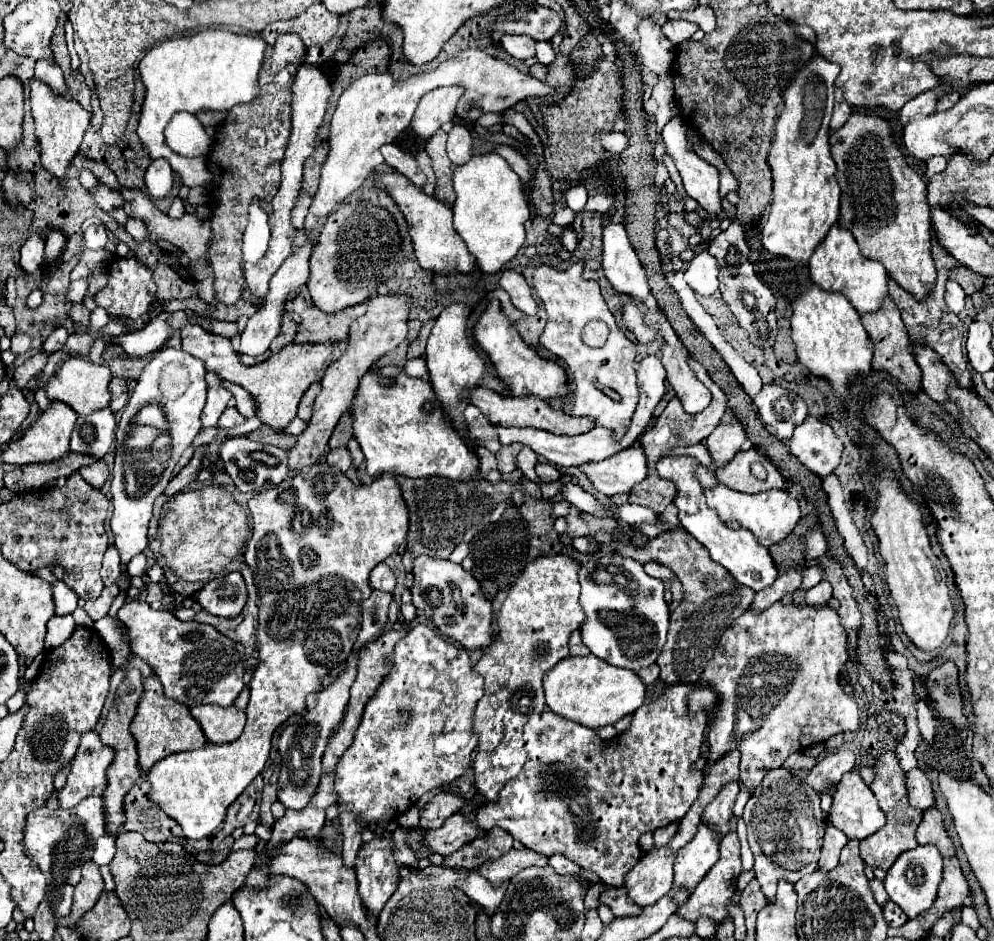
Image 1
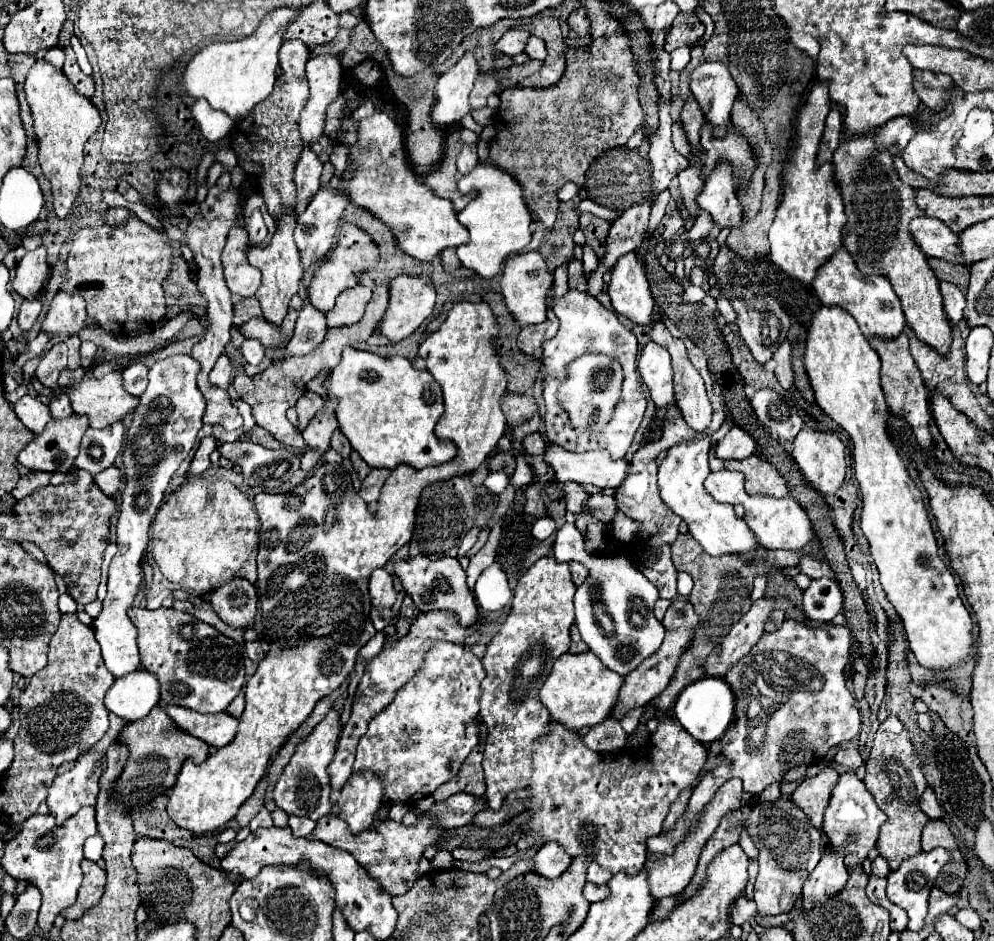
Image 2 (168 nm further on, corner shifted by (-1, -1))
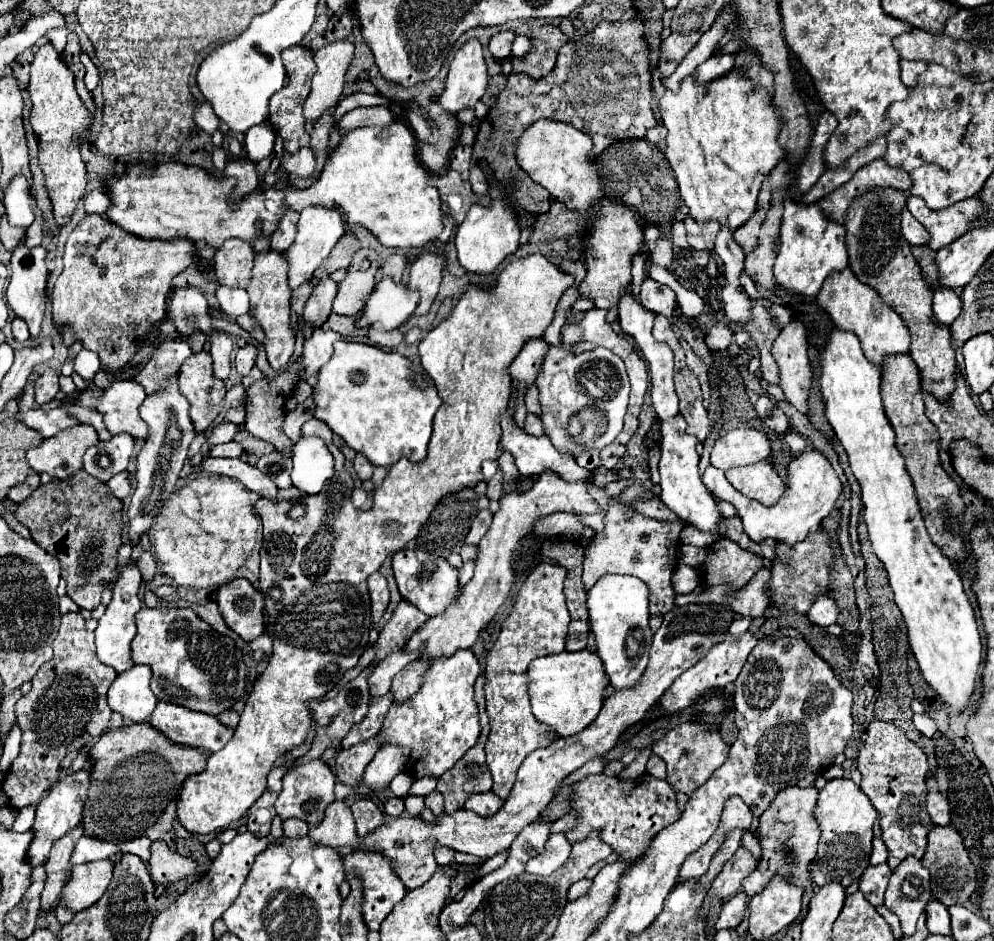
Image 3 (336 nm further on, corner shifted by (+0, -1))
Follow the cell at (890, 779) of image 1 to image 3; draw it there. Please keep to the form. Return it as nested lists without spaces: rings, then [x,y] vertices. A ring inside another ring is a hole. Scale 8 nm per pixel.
[[[872,720],[856,766],[862,772],[860,788],[880,814],[882,840],[888,848],[888,866],[896,870],[906,856],[922,858],[926,852],[926,836],[936,826],[926,812],[926,754],[892,722]]]

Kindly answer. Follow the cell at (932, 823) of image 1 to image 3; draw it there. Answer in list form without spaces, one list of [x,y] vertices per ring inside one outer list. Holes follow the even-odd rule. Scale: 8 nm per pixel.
[[[934,826],[928,834],[928,848],[922,858],[922,864],[930,870],[932,896],[944,906],[964,904],[970,894],[976,890],[976,868],[970,862],[970,856],[962,844],[960,834],[952,826]]]

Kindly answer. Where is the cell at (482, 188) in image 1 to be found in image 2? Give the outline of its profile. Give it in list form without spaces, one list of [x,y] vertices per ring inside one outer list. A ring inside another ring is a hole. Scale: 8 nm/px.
[[[477,164],[467,176],[463,176],[459,180],[459,188],[461,194],[471,194],[475,192],[475,196],[471,198],[471,202],[457,214],[459,222],[469,230],[471,238],[467,244],[457,248],[457,258],[461,260],[461,264],[465,268],[471,268],[473,272],[477,272],[483,278],[495,278],[501,270],[501,262],[511,256],[521,252],[521,248],[525,248],[531,242],[531,232],[529,232],[529,224],[531,224],[531,212],[523,202],[523,192],[521,186],[513,180],[513,176],[509,176],[507,172],[503,172],[501,168],[493,166],[493,164]]]

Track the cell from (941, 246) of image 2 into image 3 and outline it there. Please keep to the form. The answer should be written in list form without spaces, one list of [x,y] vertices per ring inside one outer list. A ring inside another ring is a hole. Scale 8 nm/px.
[[[908,208],[902,210],[902,222],[900,222],[900,228],[902,228],[902,236],[912,244],[912,246],[922,246],[928,242],[928,232],[926,228],[910,214]]]

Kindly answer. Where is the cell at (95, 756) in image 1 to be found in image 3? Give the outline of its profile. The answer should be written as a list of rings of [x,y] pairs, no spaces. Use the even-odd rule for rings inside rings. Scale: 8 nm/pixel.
[[[90,766],[84,768],[84,770],[72,772],[72,774],[64,772],[60,776],[60,782],[38,804],[38,808],[36,808],[36,820],[34,820],[34,826],[32,826],[34,838],[32,838],[32,844],[26,850],[26,858],[28,858],[30,866],[44,864],[48,860],[48,854],[50,854],[50,848],[54,846],[54,842],[60,840],[68,830],[72,830],[72,828],[76,828],[80,824],[88,786],[90,786]]]

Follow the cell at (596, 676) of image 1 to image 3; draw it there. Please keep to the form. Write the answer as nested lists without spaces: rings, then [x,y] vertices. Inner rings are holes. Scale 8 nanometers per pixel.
[[[560,652],[536,658],[528,668],[528,696],[532,714],[556,730],[558,736],[574,736],[590,726],[604,702],[604,690],[610,684],[602,662],[596,654],[582,652]]]

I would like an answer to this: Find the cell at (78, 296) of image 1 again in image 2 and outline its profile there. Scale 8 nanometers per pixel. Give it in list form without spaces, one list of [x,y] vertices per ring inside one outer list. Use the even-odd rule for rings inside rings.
[[[59,290],[49,304],[49,312],[41,330],[49,332],[53,338],[69,338],[77,334],[85,324],[85,300],[81,296],[65,294],[65,290]]]

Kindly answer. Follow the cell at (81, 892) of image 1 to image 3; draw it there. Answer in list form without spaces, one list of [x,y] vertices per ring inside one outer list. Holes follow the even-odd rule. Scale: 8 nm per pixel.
[[[98,860],[74,866],[70,882],[64,886],[60,900],[64,900],[72,912],[82,912],[84,908],[90,908],[108,888],[112,880],[112,870],[112,860]]]

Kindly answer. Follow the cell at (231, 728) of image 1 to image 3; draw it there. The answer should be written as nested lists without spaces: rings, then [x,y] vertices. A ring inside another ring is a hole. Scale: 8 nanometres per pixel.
[[[158,702],[146,722],[158,732],[164,732],[170,742],[204,752],[218,752],[234,734],[232,728],[226,728],[214,716],[166,702]]]

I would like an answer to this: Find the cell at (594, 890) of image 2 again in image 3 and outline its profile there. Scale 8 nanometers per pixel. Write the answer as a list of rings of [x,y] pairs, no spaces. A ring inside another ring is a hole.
[[[586,878],[580,880],[580,882],[576,882],[576,884],[572,884],[570,890],[568,890],[568,900],[572,902],[572,900],[584,896],[590,890],[590,886],[592,886],[592,880],[586,880]]]

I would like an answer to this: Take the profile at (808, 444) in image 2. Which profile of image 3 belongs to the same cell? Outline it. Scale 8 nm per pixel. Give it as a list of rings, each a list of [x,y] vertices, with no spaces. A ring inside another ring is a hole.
[[[812,450],[812,452],[802,452],[800,456],[796,456],[788,468],[786,468],[786,490],[782,494],[782,498],[774,504],[774,506],[764,506],[764,504],[756,504],[756,500],[750,500],[746,496],[742,496],[724,476],[722,470],[714,468],[714,466],[708,466],[704,476],[702,476],[702,482],[704,486],[718,498],[718,500],[726,500],[730,502],[742,524],[744,524],[744,532],[754,540],[754,542],[760,542],[760,540],[766,540],[766,538],[772,538],[776,542],[784,542],[788,546],[796,544],[796,542],[802,542],[810,530],[816,530],[822,522],[822,518],[826,518],[830,514],[830,510],[834,508],[840,492],[842,492],[842,484],[836,476],[836,472],[832,470],[830,462],[818,452],[818,450]]]

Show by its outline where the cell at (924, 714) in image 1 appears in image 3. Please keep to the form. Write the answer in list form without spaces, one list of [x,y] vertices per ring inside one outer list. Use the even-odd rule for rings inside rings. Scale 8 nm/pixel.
[[[914,714],[914,726],[928,738],[932,738],[936,732],[936,722],[928,714]]]

